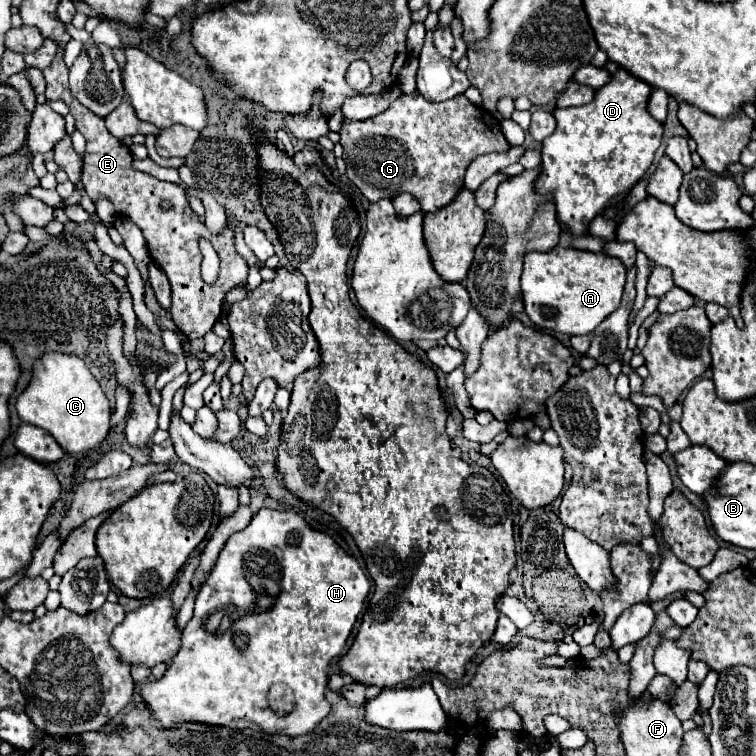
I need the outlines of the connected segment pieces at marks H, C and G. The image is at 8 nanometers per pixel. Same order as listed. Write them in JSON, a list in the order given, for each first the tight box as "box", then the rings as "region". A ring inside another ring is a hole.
[{"box":[140,508,370,736],"region":[[[262,508],[254,518],[252,522],[238,534],[234,534],[224,552],[220,552],[218,556],[218,562],[214,564],[214,570],[208,578],[208,582],[202,586],[200,594],[196,596],[196,608],[194,608],[194,616],[192,620],[186,624],[184,632],[182,632],[182,648],[180,652],[174,656],[172,664],[168,666],[168,670],[164,672],[164,676],[160,680],[154,680],[154,682],[146,682],[142,688],[140,688],[140,696],[144,700],[144,704],[148,706],[148,710],[152,712],[154,720],[160,722],[160,728],[166,728],[166,730],[176,730],[176,728],[184,728],[186,724],[190,722],[198,722],[198,724],[208,724],[208,726],[224,726],[224,728],[230,728],[230,730],[244,730],[244,728],[250,728],[254,732],[266,732],[266,734],[286,734],[286,736],[300,736],[300,734],[308,734],[312,732],[312,728],[316,728],[316,724],[320,720],[324,720],[330,712],[330,704],[328,700],[324,698],[326,694],[326,686],[328,686],[328,664],[334,656],[342,654],[344,646],[346,646],[346,640],[350,636],[350,630],[364,606],[364,600],[370,592],[370,580],[366,578],[366,574],[362,572],[360,564],[348,556],[328,534],[324,532],[318,532],[318,530],[312,530],[298,514],[294,512],[288,512],[288,510],[270,510],[270,508]],[[214,614],[220,614],[220,622],[216,626],[216,630],[208,630],[208,620],[210,616]],[[278,682],[284,682],[292,688],[294,692],[294,708],[290,714],[286,716],[278,716],[270,706],[268,706],[268,690],[272,684],[278,684]]]},{"box":[16,352,110,454],"region":[[[44,352],[32,364],[32,378],[16,400],[22,422],[36,424],[56,436],[56,442],[68,454],[86,452],[98,446],[110,432],[110,402],[84,360],[66,352]]]},{"box":[340,92,510,212],"region":[[[420,92],[400,94],[384,112],[380,112],[380,114],[368,118],[368,120],[358,122],[358,120],[344,118],[342,130],[340,130],[340,144],[342,144],[342,148],[344,148],[344,156],[342,156],[342,158],[344,158],[344,162],[346,162],[346,176],[350,178],[350,182],[352,182],[370,202],[376,202],[376,200],[380,200],[380,198],[392,198],[392,196],[396,196],[396,192],[402,190],[402,192],[412,194],[412,196],[420,202],[422,212],[436,212],[436,210],[444,208],[444,206],[462,190],[462,186],[464,186],[464,172],[466,172],[468,164],[470,164],[476,156],[490,154],[490,152],[504,152],[504,150],[510,148],[510,144],[506,142],[506,138],[504,138],[504,134],[502,134],[502,130],[500,130],[498,120],[496,120],[488,110],[484,110],[484,108],[480,108],[480,106],[474,106],[466,96],[456,96],[456,98],[452,98],[452,100],[444,100],[444,102],[440,102],[440,104],[432,104],[432,102],[424,100],[424,98],[420,96]]]}]

